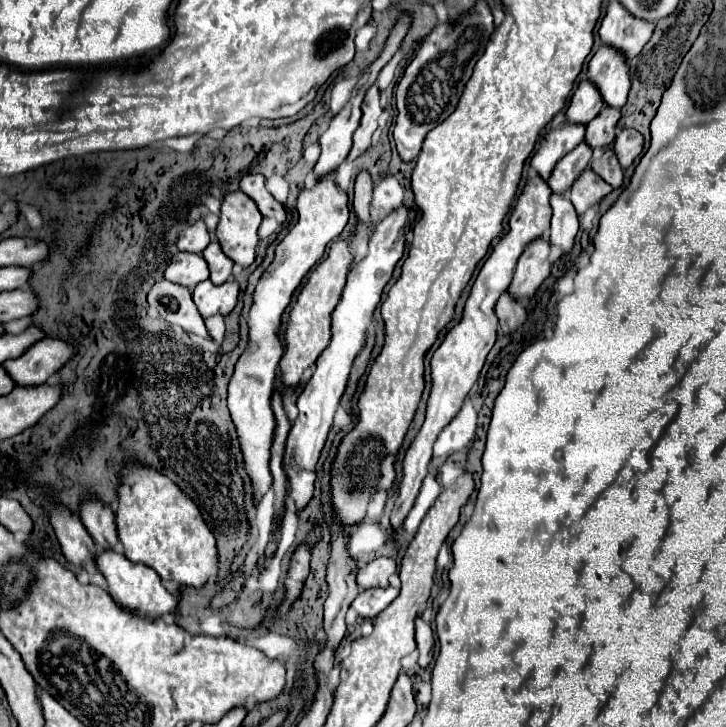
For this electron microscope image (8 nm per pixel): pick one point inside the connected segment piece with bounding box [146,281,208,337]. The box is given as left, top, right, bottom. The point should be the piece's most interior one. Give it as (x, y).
(174, 302)

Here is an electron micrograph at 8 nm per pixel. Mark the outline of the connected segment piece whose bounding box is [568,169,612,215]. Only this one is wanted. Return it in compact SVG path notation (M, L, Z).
M584 171L576 181L574 187L570 187L570 201L576 207L578 215L584 215L584 211L594 205L600 203L602 197L606 197L612 191L610 185L606 185L604 179L598 179L598 175L594 175L594 171Z

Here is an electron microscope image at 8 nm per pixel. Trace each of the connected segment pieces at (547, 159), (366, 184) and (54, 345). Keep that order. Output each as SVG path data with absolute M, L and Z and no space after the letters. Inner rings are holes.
M562 123L558 129L550 129L540 143L540 149L534 153L530 167L542 177L548 179L558 159L570 153L582 139L584 139L584 125L582 123Z
M366 171L358 173L354 181L356 197L354 197L354 211L358 217L358 223L368 223L370 221L370 201L372 201L372 179Z
M44 337L18 359L2 365L18 385L42 385L48 377L58 373L58 367L70 361L70 357L74 357L74 347L70 347L68 341Z

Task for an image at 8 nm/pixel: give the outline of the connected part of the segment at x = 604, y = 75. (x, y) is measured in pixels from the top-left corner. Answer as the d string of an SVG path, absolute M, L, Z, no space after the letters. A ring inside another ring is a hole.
M602 45L590 59L588 79L598 87L606 105L622 107L626 103L630 91L630 73L622 51Z

